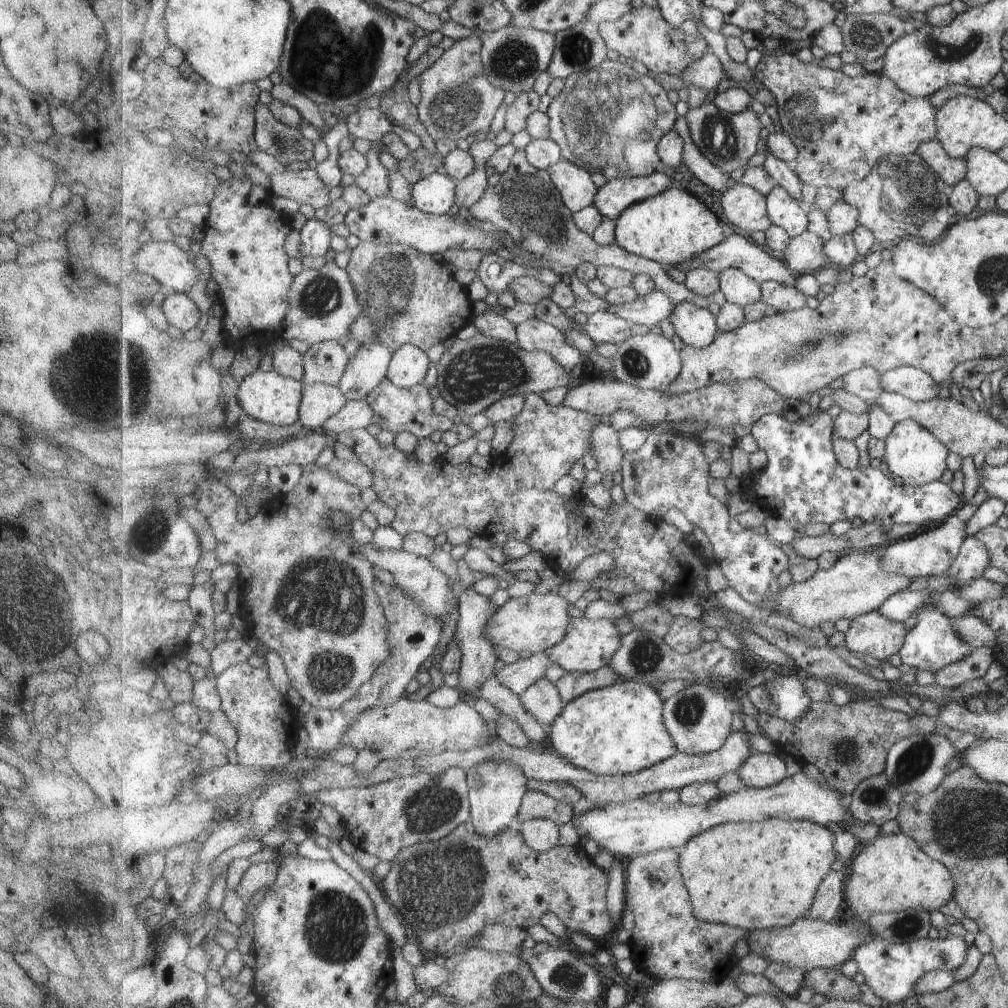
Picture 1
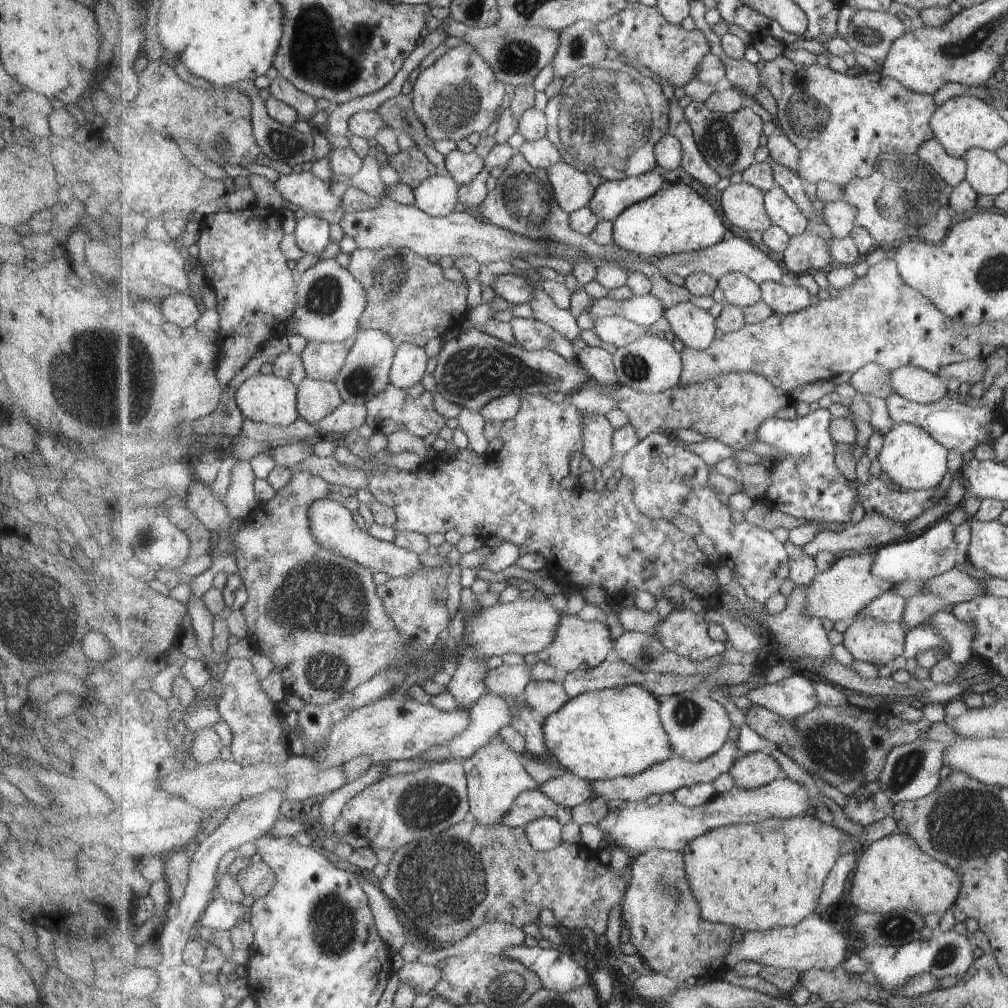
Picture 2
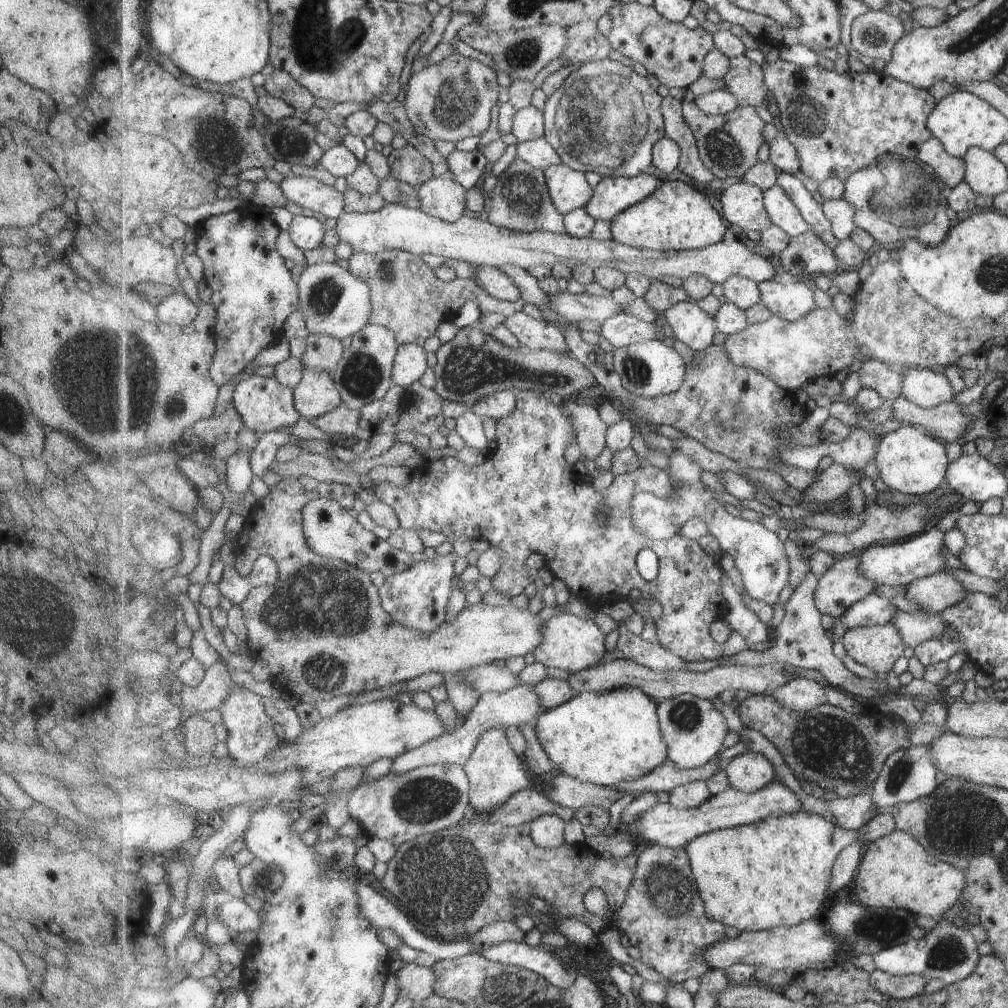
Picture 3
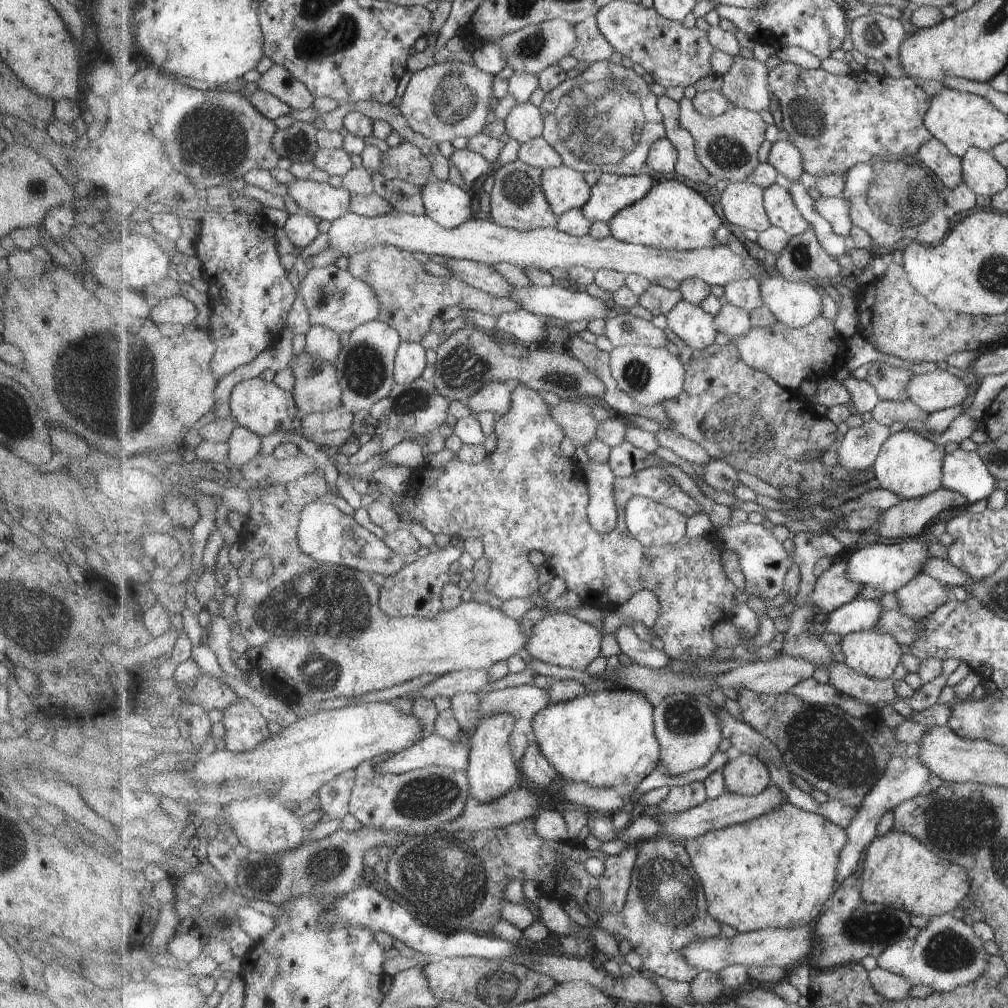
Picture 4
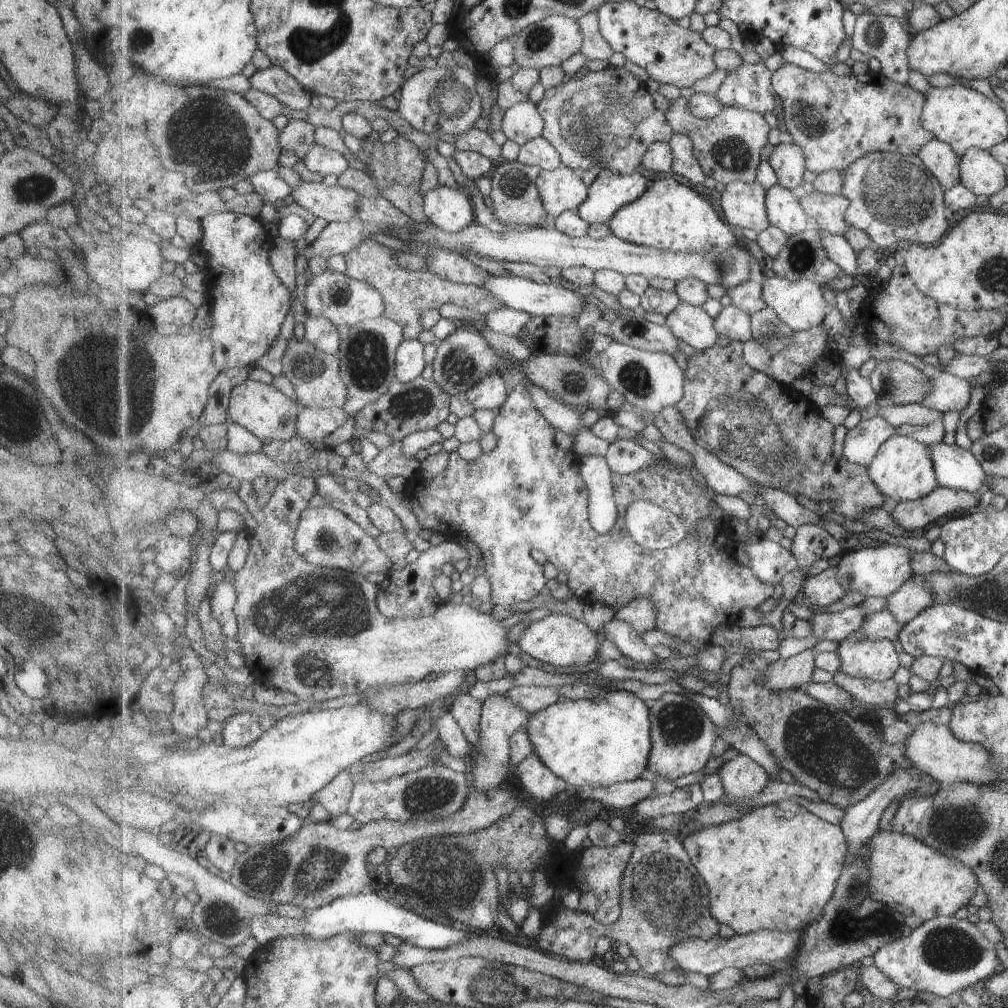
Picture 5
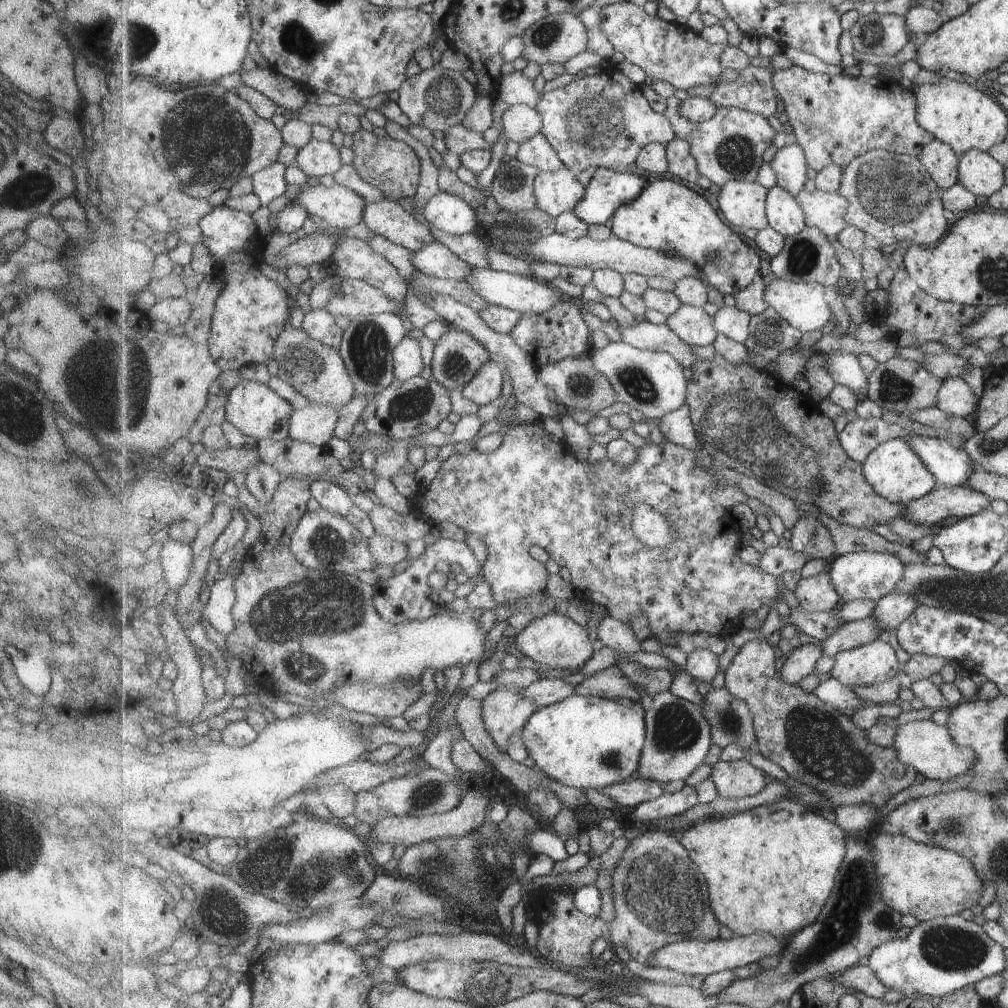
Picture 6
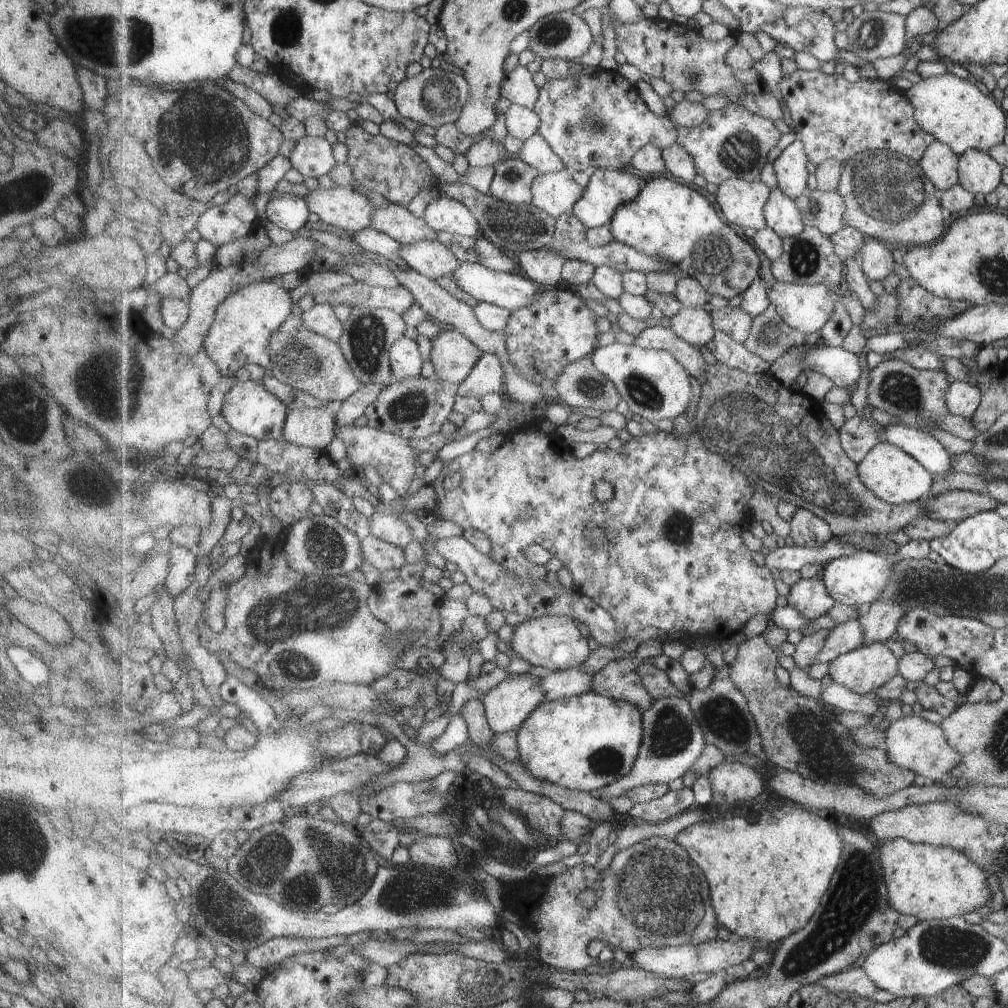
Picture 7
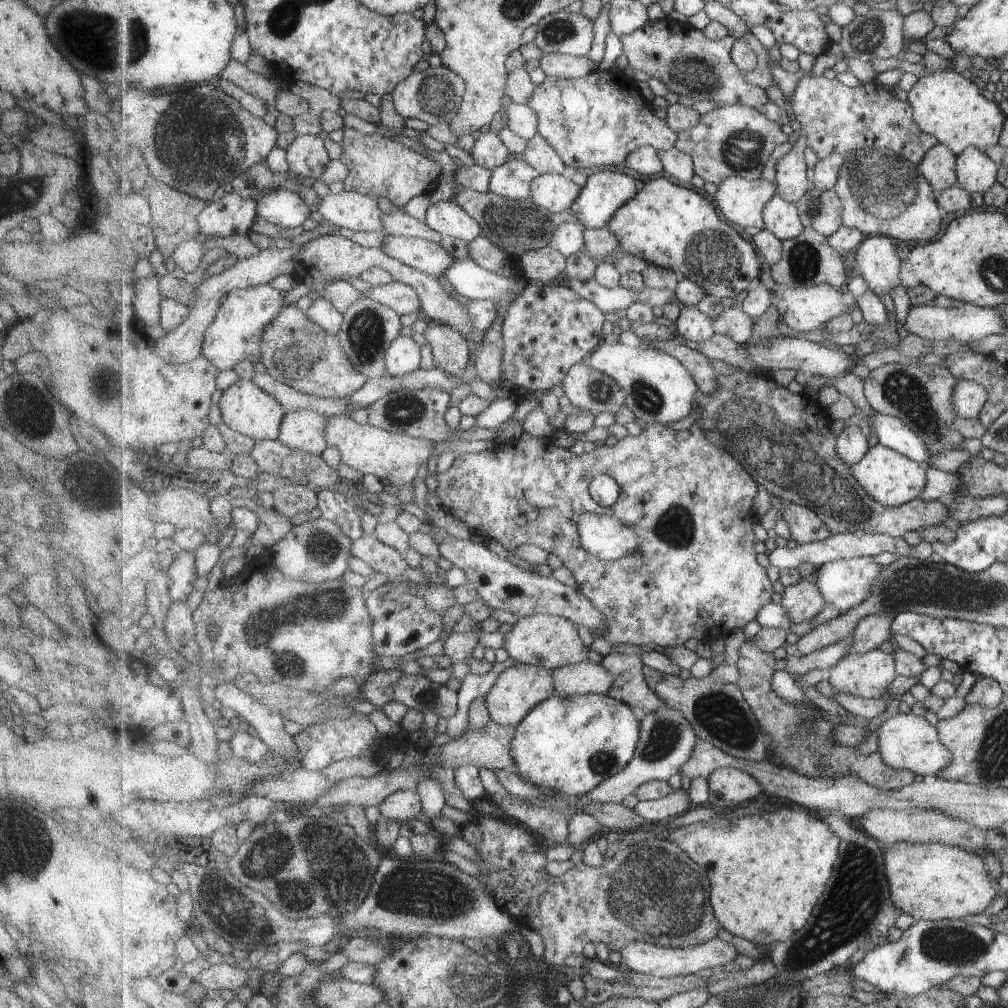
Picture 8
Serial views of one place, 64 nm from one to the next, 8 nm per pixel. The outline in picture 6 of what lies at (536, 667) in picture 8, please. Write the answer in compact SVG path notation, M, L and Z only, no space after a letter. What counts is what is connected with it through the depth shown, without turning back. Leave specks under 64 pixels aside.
M502 686L493 690L483 700L483 720L487 730L493 736L492 740L507 751L509 738L521 732L537 711L537 704L523 694L519 686Z

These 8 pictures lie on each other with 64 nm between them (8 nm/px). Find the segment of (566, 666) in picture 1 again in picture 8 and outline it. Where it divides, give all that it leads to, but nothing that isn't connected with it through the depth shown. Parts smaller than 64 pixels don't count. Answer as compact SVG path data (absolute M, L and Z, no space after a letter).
M535 614L518 619L512 630L504 638L503 647L508 656L517 663L541 664L551 670L559 670L565 665L579 664L590 659L588 646L579 636L578 625L560 616Z

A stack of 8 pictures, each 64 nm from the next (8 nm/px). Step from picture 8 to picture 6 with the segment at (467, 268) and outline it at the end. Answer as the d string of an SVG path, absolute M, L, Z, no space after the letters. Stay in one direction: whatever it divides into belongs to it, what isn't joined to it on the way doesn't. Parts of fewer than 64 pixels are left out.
M473 268L473 274L465 282L469 282L471 288L489 300L492 305L499 305L522 313L533 312L533 314L541 314L541 312L547 312L559 300L567 297L551 284L539 282L539 280L535 280L533 277L496 271L489 268Z

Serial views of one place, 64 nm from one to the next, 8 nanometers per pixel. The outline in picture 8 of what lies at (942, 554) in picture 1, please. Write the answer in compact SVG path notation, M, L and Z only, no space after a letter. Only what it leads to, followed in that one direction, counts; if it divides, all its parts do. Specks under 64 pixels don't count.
M872 557L843 559L819 567L814 579L825 600L845 613L869 598L883 568Z

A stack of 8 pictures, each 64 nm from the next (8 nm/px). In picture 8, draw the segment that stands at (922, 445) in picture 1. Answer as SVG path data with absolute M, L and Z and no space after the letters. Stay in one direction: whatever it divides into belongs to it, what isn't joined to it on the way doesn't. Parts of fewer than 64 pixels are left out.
M875 442L861 462L851 466L853 476L863 486L863 490L883 506L898 507L907 504L919 497L919 494L927 486L927 466L915 462L912 458L899 454L899 451L891 450L879 442Z

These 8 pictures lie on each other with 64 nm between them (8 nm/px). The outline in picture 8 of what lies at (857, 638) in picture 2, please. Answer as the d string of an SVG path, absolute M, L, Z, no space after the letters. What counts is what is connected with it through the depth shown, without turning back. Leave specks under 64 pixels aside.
M875 649L867 654L843 657L826 678L835 691L866 699L883 699L898 675L893 655Z

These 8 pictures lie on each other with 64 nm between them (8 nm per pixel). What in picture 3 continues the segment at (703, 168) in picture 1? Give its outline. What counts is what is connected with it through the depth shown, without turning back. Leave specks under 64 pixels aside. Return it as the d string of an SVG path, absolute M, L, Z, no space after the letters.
M667 96L663 100L662 111L666 136L681 145L678 169L701 184L711 184L716 176L701 160L697 139L685 122L683 101Z

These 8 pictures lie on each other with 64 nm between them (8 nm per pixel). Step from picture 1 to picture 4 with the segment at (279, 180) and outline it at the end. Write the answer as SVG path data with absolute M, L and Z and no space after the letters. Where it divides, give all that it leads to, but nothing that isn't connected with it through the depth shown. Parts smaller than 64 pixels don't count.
M296 178L288 184L289 194L300 210L332 223L351 211L353 193L342 186L335 188L326 182Z

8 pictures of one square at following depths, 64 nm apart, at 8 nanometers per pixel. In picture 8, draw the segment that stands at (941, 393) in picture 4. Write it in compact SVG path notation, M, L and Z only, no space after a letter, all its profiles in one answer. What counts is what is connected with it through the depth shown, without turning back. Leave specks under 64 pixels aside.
M959 381L955 386L955 412L957 417L978 419L983 407L989 402L989 392L984 385L973 381Z

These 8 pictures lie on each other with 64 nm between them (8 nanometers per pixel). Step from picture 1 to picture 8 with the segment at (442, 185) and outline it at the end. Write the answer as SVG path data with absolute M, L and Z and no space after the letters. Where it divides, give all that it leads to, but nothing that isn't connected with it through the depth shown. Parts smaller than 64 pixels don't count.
M452 198L431 205L425 222L442 235L468 243L483 235L479 222Z

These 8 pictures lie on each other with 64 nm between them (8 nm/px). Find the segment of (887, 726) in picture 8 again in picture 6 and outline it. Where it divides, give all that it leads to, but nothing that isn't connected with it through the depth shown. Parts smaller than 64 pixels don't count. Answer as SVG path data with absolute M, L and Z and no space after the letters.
M931 719L915 720L897 727L893 748L899 752L899 760L905 766L913 766L927 779L951 780L955 776L971 775L977 764L977 754L971 748L959 746L947 725L939 726Z

